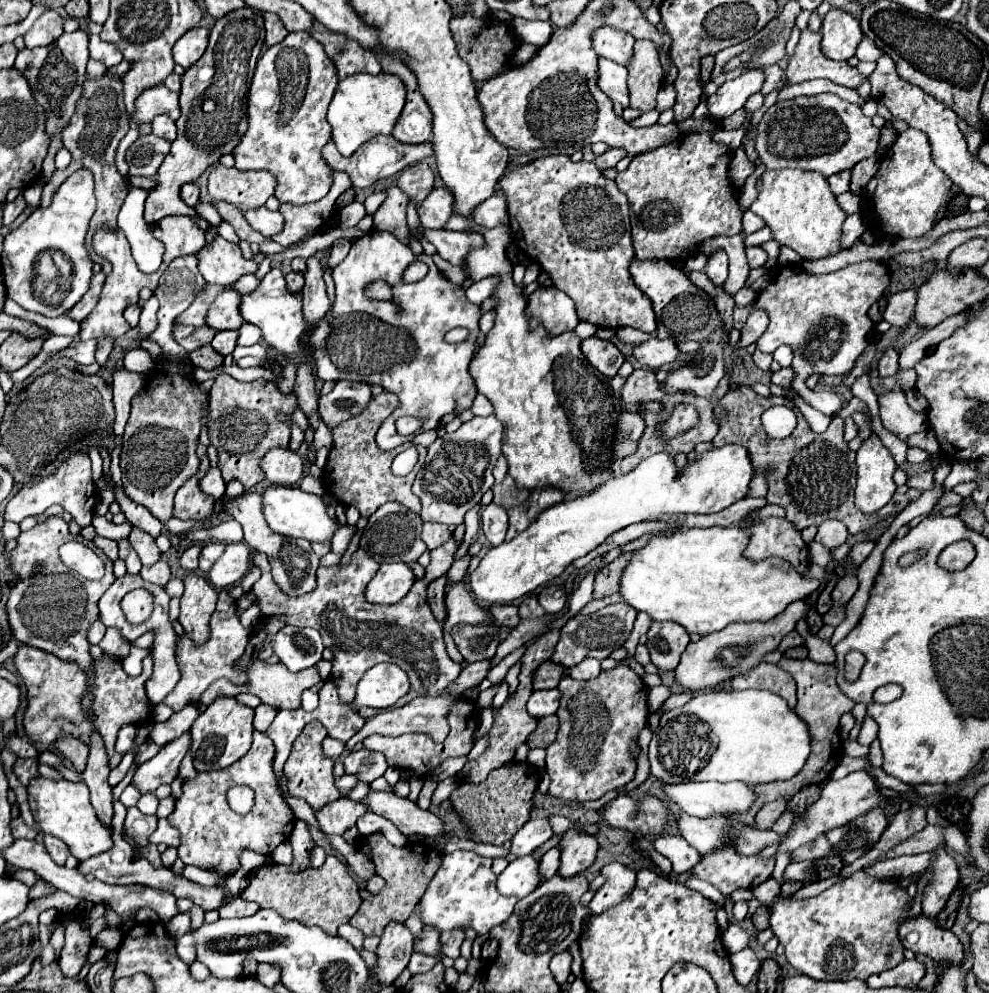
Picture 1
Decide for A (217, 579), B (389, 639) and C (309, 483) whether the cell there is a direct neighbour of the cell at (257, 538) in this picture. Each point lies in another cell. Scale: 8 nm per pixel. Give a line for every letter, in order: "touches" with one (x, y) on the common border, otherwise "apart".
A: touches (248, 546)
B: touches (278, 583)
C: apart

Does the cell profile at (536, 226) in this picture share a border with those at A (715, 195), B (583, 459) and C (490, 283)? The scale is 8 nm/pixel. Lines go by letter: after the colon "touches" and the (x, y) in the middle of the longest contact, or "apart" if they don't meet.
A: touches (629, 216)
B: touches (509, 232)
C: apart

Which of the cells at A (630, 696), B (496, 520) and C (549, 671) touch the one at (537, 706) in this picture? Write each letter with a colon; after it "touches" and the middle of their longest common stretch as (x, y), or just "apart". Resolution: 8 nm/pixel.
A: touches (559, 699)
B: apart
C: touches (545, 689)

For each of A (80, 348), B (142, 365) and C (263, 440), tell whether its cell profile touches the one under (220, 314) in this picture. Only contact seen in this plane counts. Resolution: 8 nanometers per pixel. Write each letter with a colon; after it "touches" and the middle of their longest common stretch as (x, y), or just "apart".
A: apart
B: apart
C: apart

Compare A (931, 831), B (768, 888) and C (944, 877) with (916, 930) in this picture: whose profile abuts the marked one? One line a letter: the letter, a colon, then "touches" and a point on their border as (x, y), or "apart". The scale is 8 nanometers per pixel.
A: apart
B: touches (898, 933)
C: touches (928, 916)

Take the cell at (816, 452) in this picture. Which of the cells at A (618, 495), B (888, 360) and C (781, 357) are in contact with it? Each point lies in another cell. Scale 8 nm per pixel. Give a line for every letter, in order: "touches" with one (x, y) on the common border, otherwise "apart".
A: touches (746, 450)
B: apart
C: apart

